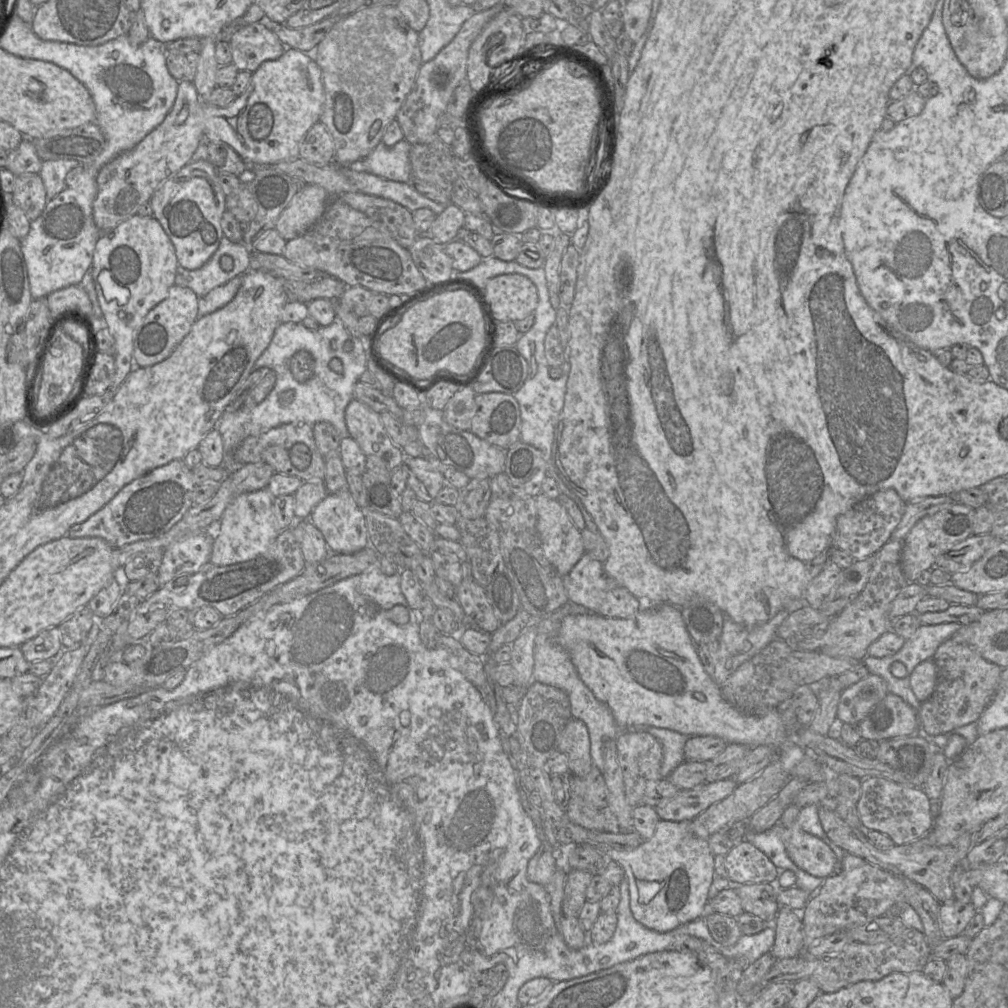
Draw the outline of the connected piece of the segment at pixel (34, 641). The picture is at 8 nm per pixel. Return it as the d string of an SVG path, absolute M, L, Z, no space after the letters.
M50 627L24 642L19 648L29 663L52 659L63 649L61 632L58 627Z

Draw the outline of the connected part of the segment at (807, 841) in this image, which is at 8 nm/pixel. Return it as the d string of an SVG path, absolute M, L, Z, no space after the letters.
M791 804L778 823L788 830L783 835L789 858L801 870L820 878L839 872L839 861L832 849L819 838L794 824L800 808Z

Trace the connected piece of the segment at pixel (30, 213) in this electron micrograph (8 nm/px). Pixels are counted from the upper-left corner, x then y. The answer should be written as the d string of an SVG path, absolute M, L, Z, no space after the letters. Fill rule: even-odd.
M25 173L17 176L12 200L23 210L30 222L36 220L48 202L40 175L38 173Z

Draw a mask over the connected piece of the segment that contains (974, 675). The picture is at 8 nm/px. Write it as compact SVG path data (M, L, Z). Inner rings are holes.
M949 639L936 650L932 661L937 668L937 680L932 695L921 703L919 710L919 726L929 735L937 736L951 730L976 723L985 708L990 704L999 688L1002 668L984 659L974 648Z

